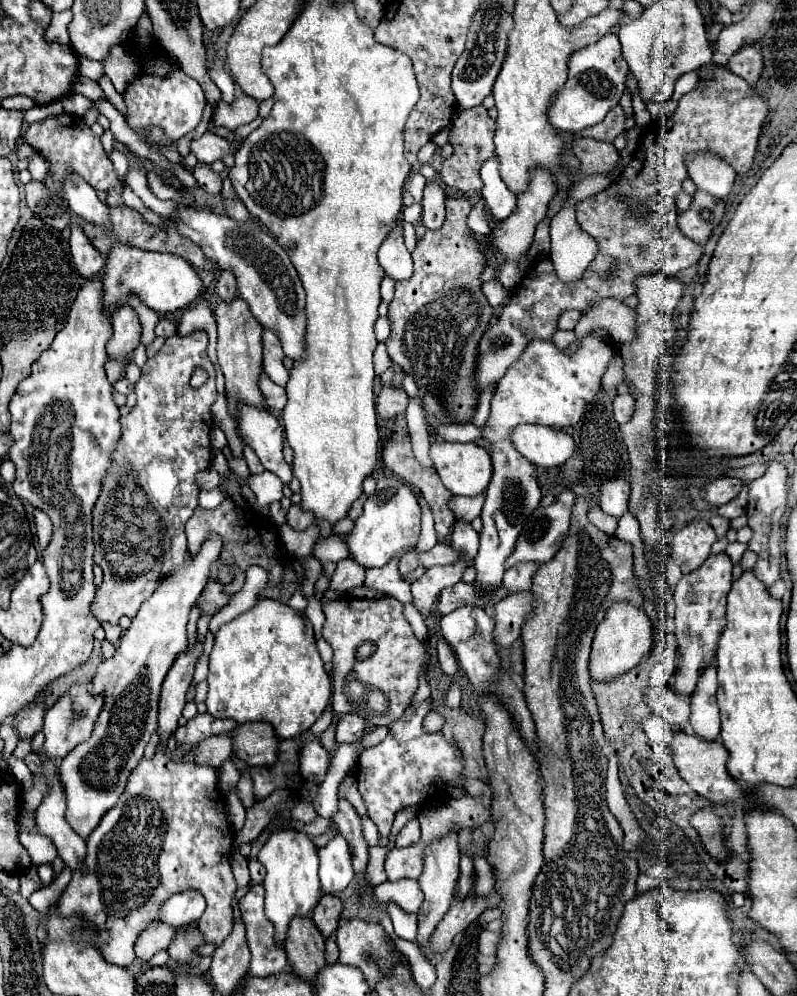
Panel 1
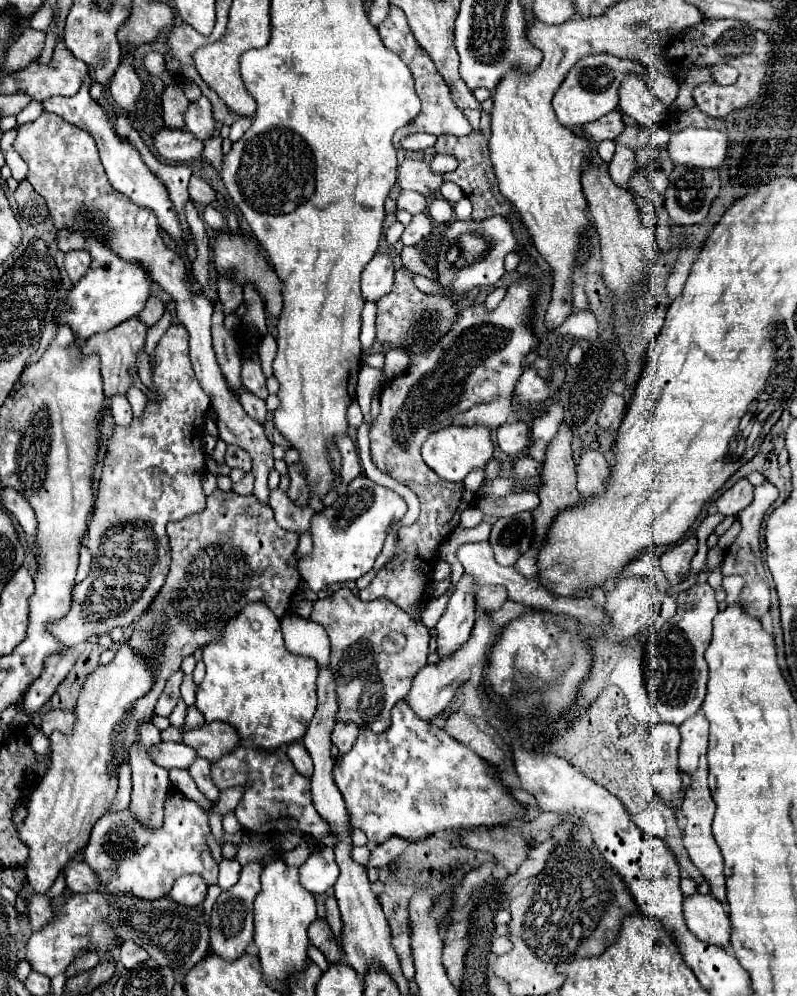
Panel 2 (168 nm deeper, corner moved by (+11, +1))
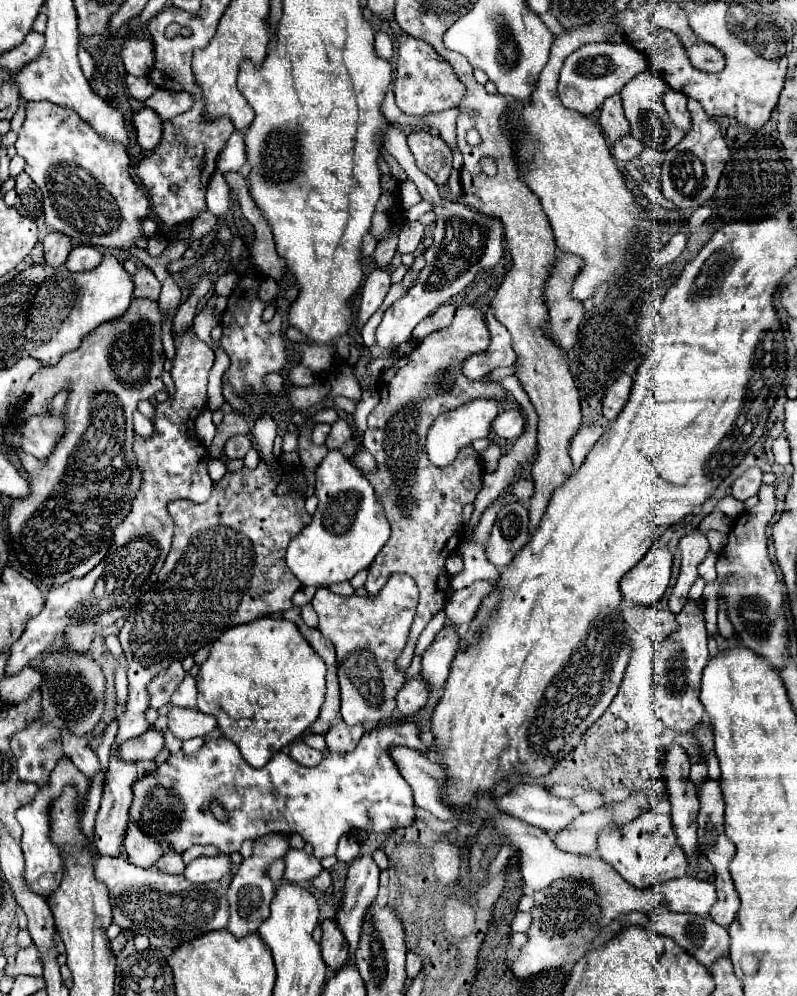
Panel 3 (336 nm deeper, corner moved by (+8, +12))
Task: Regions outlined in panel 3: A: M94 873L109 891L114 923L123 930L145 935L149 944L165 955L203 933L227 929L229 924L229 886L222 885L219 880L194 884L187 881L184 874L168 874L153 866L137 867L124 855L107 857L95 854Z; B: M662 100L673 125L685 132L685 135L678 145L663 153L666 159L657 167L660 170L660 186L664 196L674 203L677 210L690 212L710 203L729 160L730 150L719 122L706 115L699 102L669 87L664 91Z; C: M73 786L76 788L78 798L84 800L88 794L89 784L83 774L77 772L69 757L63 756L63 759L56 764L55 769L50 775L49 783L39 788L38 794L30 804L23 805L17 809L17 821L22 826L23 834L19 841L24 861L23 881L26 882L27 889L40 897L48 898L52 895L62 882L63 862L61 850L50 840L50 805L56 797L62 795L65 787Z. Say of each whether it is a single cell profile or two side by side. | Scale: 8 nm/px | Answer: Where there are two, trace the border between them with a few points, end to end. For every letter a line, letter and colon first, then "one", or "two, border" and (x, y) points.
A: one
B: two, border (688, 98), (686, 100), (686, 107), (690, 114), (690, 127), (685, 132)
C: one

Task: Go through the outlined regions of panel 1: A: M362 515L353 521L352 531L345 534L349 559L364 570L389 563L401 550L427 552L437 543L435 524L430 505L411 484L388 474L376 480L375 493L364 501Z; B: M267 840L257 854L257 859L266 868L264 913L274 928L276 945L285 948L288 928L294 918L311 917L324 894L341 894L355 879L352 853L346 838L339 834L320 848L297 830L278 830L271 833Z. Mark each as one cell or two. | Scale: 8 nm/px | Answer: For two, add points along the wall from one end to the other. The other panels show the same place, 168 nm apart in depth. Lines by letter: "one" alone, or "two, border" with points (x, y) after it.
A: two, border (416, 492), (417, 505), (420, 509), (420, 521), (419, 534), (413, 547), (414, 549)
B: two, border (318, 848), (316, 851), (318, 877), (321, 888), (325, 893)

